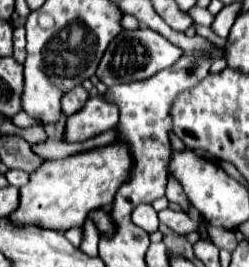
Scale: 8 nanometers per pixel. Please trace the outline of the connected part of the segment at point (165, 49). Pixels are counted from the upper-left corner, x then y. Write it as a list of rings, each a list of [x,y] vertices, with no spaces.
[[[138,28],[138,30],[124,30],[120,36],[116,36],[108,50],[104,52],[104,58],[96,70],[96,76],[106,84],[106,86],[114,86],[114,84],[122,84],[122,82],[132,82],[132,80],[146,80],[152,78],[154,74],[158,74],[164,68],[170,68],[174,62],[178,62],[178,58],[184,52],[174,46],[172,42],[168,42],[164,36],[160,36],[158,32],[150,30],[150,28]]]

